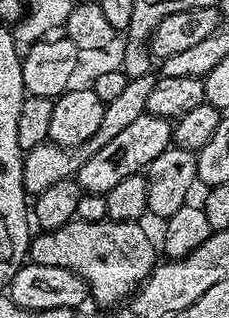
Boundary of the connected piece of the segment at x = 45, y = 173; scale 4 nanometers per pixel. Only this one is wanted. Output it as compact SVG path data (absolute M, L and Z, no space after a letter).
M153 73L129 79L124 88L124 93L116 96L116 100L106 103L104 121L102 121L100 128L88 140L84 140L84 144L79 146L61 146L47 140L36 148L25 151L22 156L22 183L27 195L37 196L40 192L44 192L44 188L56 184L59 180L68 180L77 176L80 168L84 168L84 163L91 156L96 156L96 152L100 152L100 148L104 148L104 144L109 144L119 132L124 132L124 128L128 128L128 124L132 124L139 116L146 113L148 92L152 92L155 81L156 78Z

